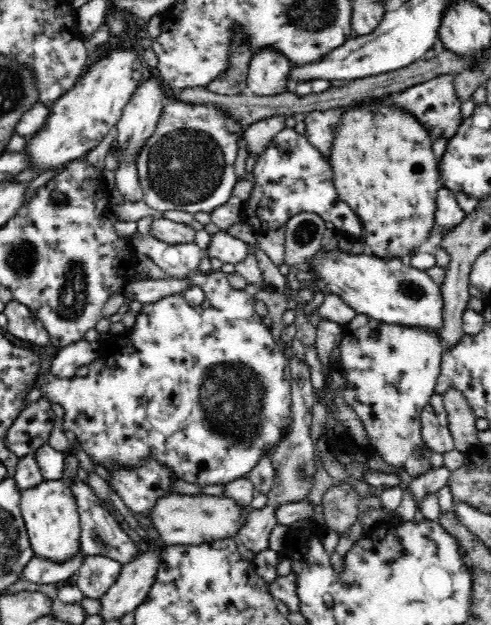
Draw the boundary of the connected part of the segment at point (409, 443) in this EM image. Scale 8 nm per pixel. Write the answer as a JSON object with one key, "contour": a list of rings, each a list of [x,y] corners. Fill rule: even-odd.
{"contour":[[[357,314],[349,324],[347,323],[342,328],[344,334],[340,344],[337,345],[340,355],[337,363],[344,373],[345,381],[343,381],[343,386],[326,386],[320,402],[328,413],[337,417],[339,406],[335,402],[337,396],[334,394],[336,393],[343,399],[343,403],[352,409],[353,413],[357,415],[357,419],[361,421],[365,435],[367,435],[367,444],[362,447],[363,453],[369,455],[377,453],[385,463],[399,469],[405,468],[413,478],[425,475],[431,469],[428,454],[430,450],[422,441],[420,413],[436,392],[437,380],[440,375],[440,361],[444,356],[445,345],[436,335],[417,329],[386,325],[384,322],[373,320],[363,314]],[[421,446],[425,448],[424,457],[417,460],[416,451]]]}

